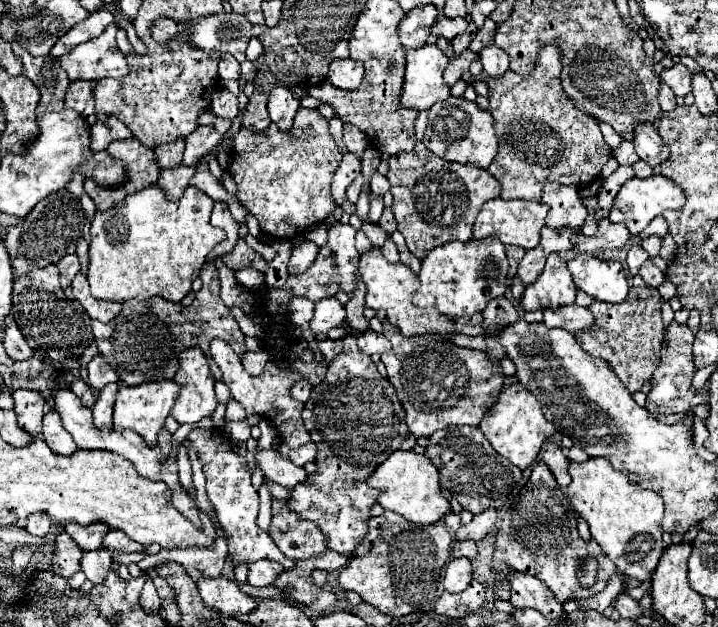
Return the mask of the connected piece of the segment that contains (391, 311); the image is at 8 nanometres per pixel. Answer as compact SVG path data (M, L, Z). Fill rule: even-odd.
M373 248L371 252L361 254L359 258L359 272L363 282L367 284L367 296L365 296L365 304L373 310L385 310L389 322L399 328L403 332L405 338L411 336L419 336L419 334L439 334L439 336L453 336L457 334L453 318L443 316L437 310L425 310L425 308L417 308L411 298L413 294L419 290L419 278L415 272L411 272L407 266L403 266L401 262L397 264L389 264L383 254L381 248Z

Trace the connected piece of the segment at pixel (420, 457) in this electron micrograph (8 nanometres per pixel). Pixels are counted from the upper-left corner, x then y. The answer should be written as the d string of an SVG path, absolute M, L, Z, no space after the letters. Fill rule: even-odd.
M397 450L393 452L369 478L367 484L371 488L381 490L383 496L377 498L377 502L391 512L397 512L405 520L413 524L435 524L439 522L445 514L451 512L449 502L441 494L441 484L439 484L439 470L433 466L433 462L425 454L415 454Z

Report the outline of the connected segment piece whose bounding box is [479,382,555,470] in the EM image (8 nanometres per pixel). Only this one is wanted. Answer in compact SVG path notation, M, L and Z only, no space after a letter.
M519 382L505 386L501 390L497 404L489 408L489 414L481 420L479 428L499 454L509 458L521 470L525 470L529 464L535 462L535 458L543 448L543 442L555 432L555 426L545 420L537 398Z

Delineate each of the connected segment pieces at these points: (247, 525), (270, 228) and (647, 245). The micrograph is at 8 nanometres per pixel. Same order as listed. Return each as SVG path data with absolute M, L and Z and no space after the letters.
M193 428L187 434L187 438L195 446L199 462L203 464L203 472L207 476L207 496L211 504L217 506L215 512L219 516L219 522L223 524L233 562L249 564L249 562L269 558L269 560L281 562L285 568L295 568L295 562L283 556L281 550L275 546L275 542L269 538L269 534L263 532L255 522L257 510L259 510L259 496L257 496L257 490L251 486L251 474L247 470L245 458L233 452L231 442L217 428Z
M301 108L295 116L295 124L289 132L279 130L275 124L261 134L253 134L251 130L241 128L231 146L231 166L229 174L237 184L237 198L239 202L259 220L261 232L273 236L275 239L292 239L302 231L321 224L327 214L335 210L335 202L331 196L331 180L341 164L341 154L337 144L329 132L329 120L321 116L319 110Z
M649 236L649 238L645 238L645 240L641 242L641 246L643 246L643 248L645 248L645 252L653 258L653 256L657 256L657 254L659 254L661 238L657 238L657 236Z

